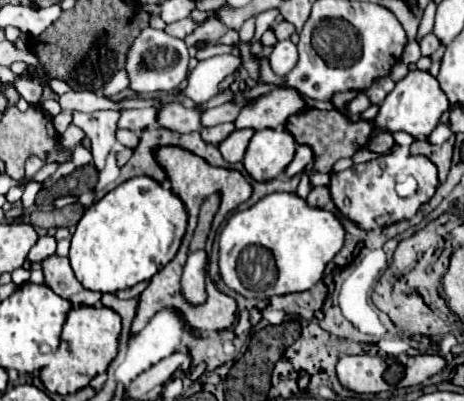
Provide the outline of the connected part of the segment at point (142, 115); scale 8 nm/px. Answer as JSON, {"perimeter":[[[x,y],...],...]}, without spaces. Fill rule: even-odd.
{"perimeter":[[[139,108],[139,110],[123,110],[119,118],[119,128],[127,130],[143,130],[145,126],[151,126],[157,122],[157,110],[155,108]]]}

